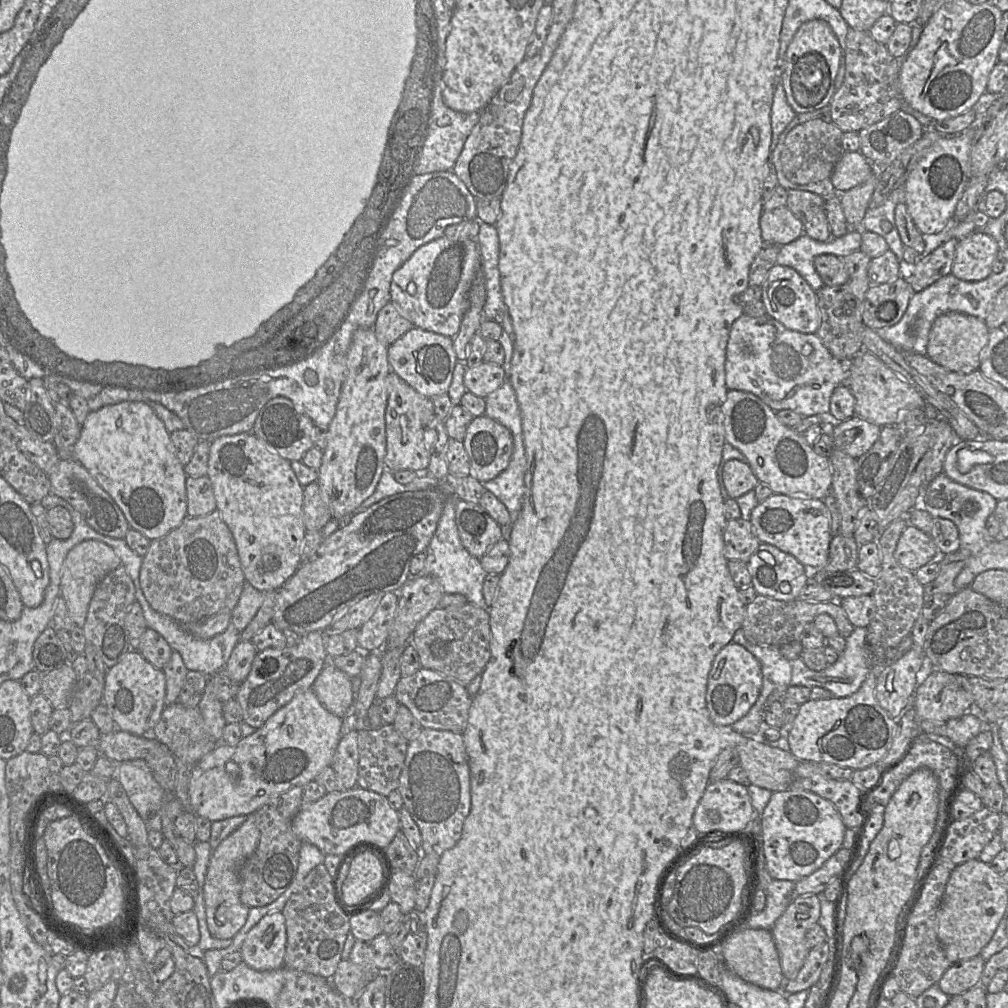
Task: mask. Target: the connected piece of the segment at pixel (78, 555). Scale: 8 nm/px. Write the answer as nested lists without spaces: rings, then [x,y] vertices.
[[[85,540],[68,552],[62,567],[60,596],[65,600],[70,617],[76,626],[83,628],[91,598],[98,583],[120,565],[120,558],[102,541]]]

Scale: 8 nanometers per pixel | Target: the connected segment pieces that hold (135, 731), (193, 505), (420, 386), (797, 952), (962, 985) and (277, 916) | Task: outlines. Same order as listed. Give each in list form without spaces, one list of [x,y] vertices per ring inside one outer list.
[[[131,650],[107,670],[103,702],[119,730],[136,736],[149,735],[165,708],[166,679],[163,671],[145,660],[137,650]]]
[[[207,475],[188,476],[185,480],[187,497],[187,517],[211,514],[217,509],[211,481]]]
[[[412,327],[401,338],[388,346],[390,371],[398,374],[407,384],[425,397],[448,394],[453,371],[457,363],[453,338]]]
[[[816,895],[795,897],[775,922],[771,933],[785,980],[794,979],[808,956],[806,932],[820,918],[820,900]]]
[[[981,956],[952,964],[938,982],[948,996],[956,996],[976,987],[984,970],[985,960]]]
[[[281,912],[265,915],[248,932],[242,946],[243,962],[256,971],[275,970],[284,966],[286,920]]]

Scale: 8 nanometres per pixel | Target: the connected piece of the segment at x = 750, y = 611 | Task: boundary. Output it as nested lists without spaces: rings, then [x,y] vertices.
[[[757,594],[754,600],[746,605],[745,618],[742,624],[745,638],[755,645],[783,646],[793,641],[800,641],[804,628],[820,614],[828,614],[836,623],[839,635],[847,638],[854,630],[839,601],[810,602],[801,599],[780,601]]]

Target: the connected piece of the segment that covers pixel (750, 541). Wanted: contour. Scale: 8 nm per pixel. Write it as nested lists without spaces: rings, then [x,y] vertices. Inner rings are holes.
[[[748,519],[727,520],[724,531],[724,555],[727,560],[748,562],[761,542]]]

